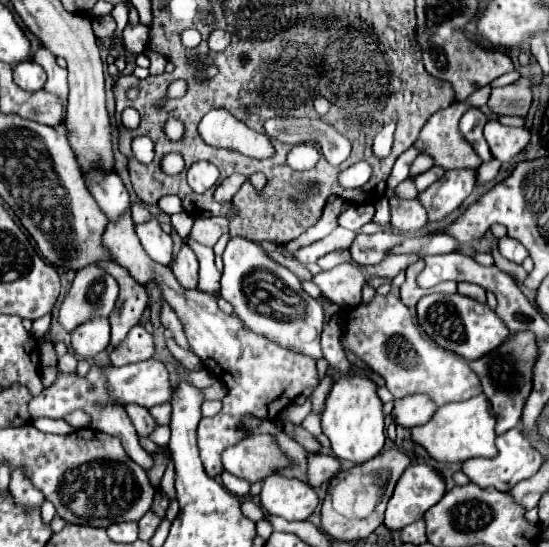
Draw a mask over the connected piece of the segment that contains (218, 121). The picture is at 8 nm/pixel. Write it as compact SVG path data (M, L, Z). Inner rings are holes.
M210 110L200 120L198 132L210 146L240 150L242 154L252 158L272 156L268 136L244 126L244 122L238 122L226 110Z

